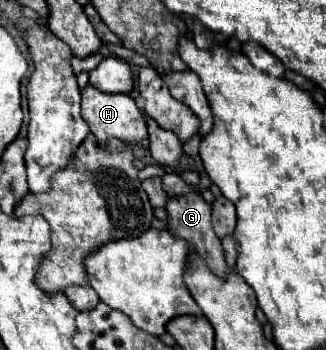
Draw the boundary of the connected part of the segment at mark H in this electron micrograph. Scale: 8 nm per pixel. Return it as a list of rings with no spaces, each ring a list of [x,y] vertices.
[[[86,86],[82,90],[82,116],[88,120],[88,126],[98,142],[118,138],[126,144],[142,144],[148,138],[146,116],[128,94],[102,94],[100,90]]]

